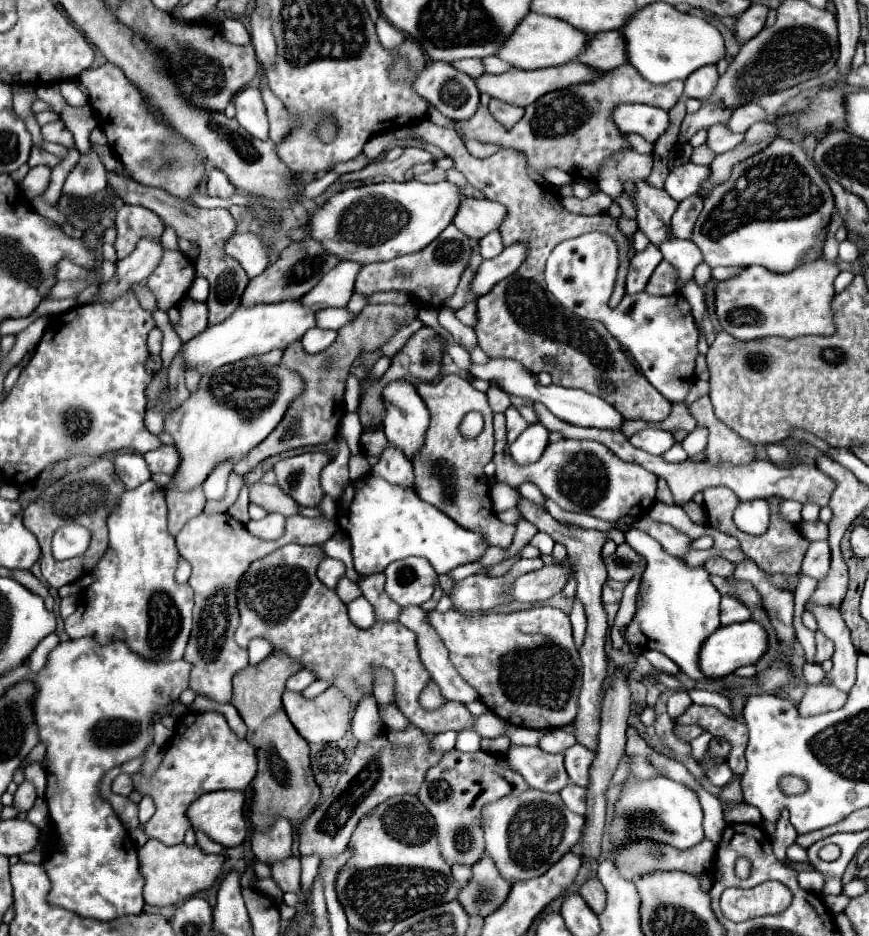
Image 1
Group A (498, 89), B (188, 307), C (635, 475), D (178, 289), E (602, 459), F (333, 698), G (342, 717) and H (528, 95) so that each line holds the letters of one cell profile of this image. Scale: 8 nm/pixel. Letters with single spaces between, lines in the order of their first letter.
A H
B
C E
D
F G

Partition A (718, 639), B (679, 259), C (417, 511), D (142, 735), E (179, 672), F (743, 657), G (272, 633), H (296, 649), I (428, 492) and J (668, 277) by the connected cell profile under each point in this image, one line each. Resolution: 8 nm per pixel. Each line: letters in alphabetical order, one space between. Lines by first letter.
A F
B
C
D E
G H
I
J

